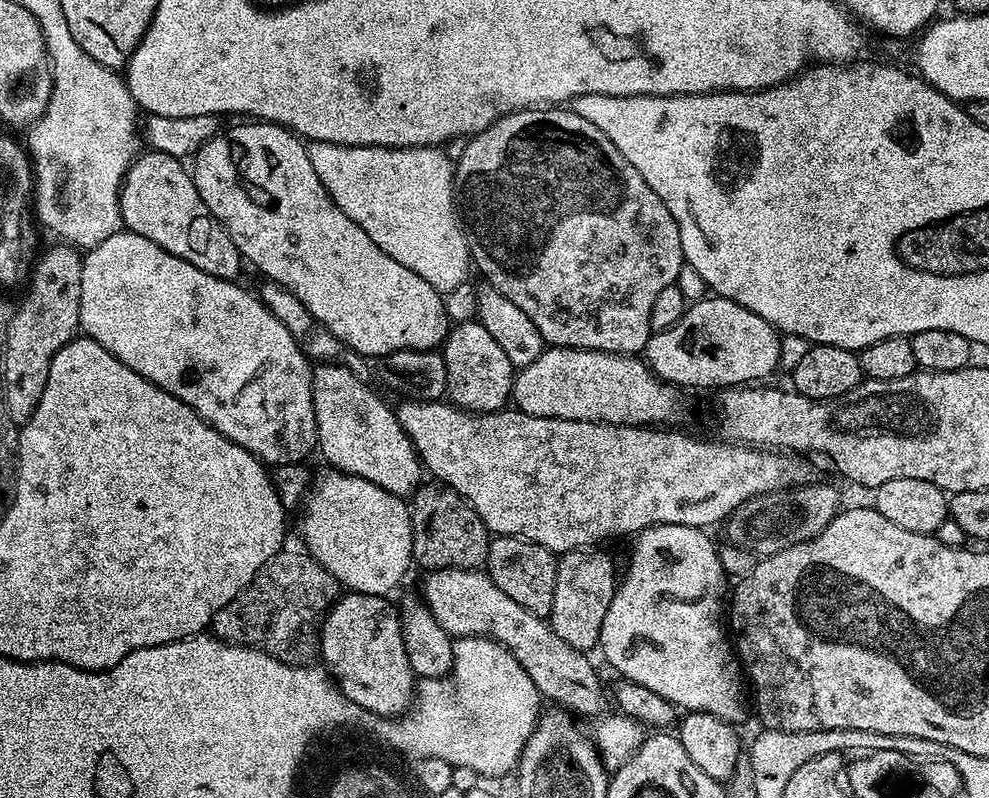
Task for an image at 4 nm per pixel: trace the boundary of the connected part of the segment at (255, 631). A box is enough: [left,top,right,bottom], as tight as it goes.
[210,550,341,664]

